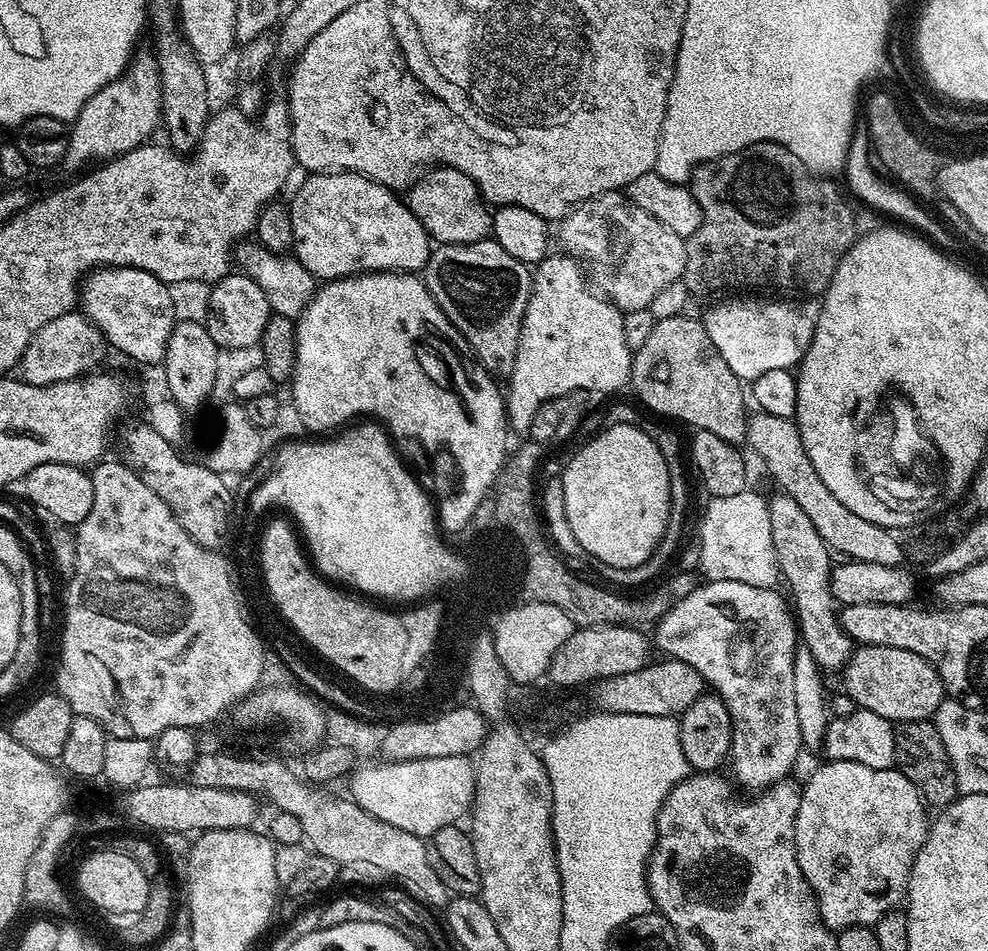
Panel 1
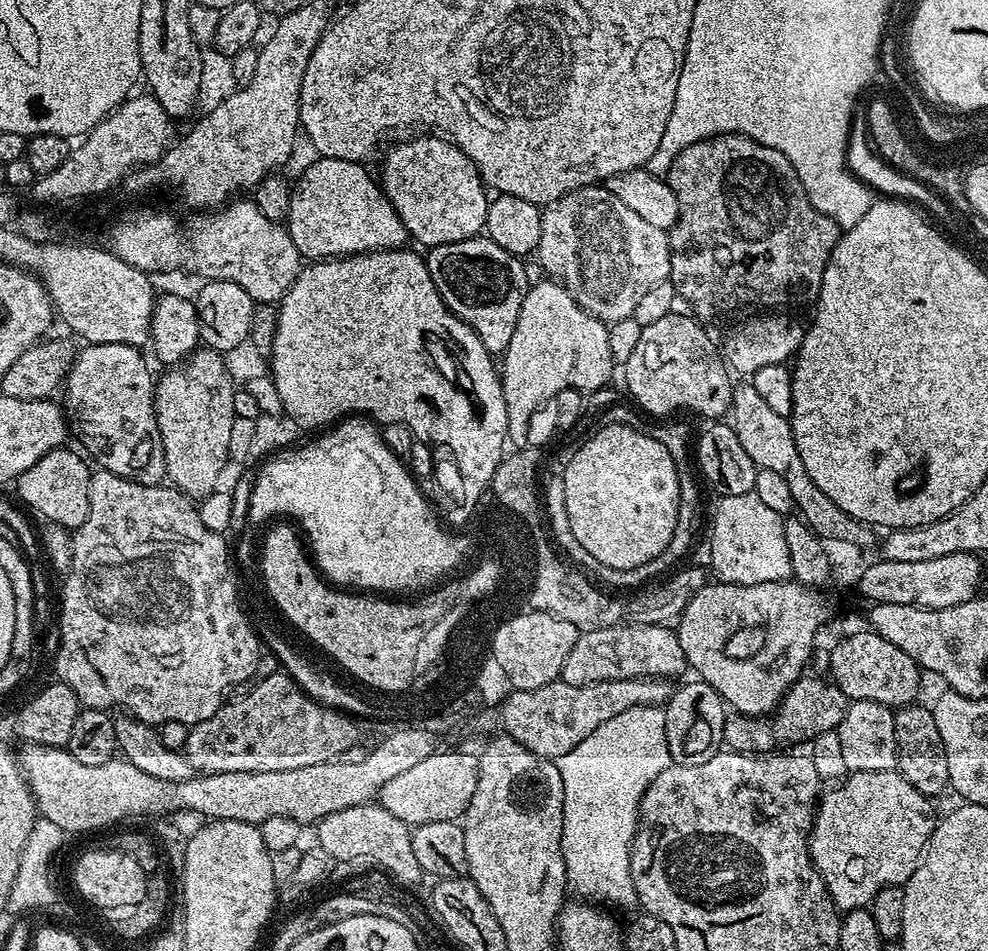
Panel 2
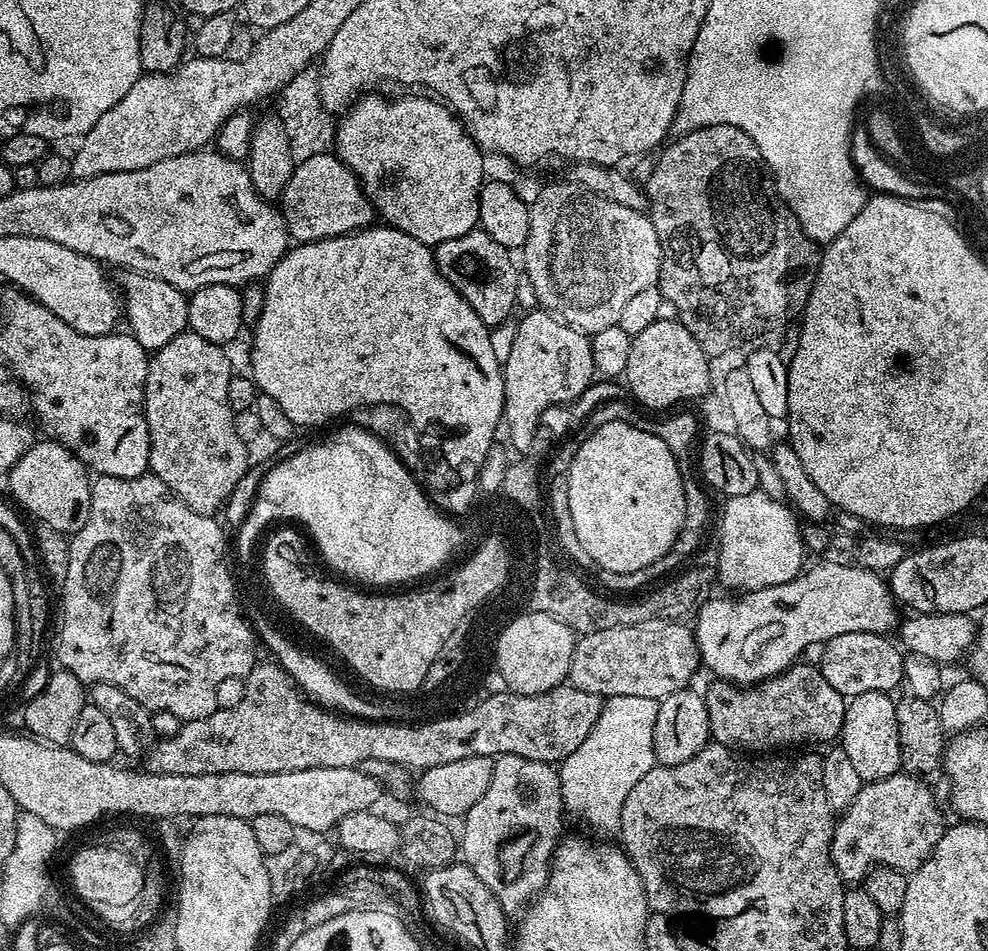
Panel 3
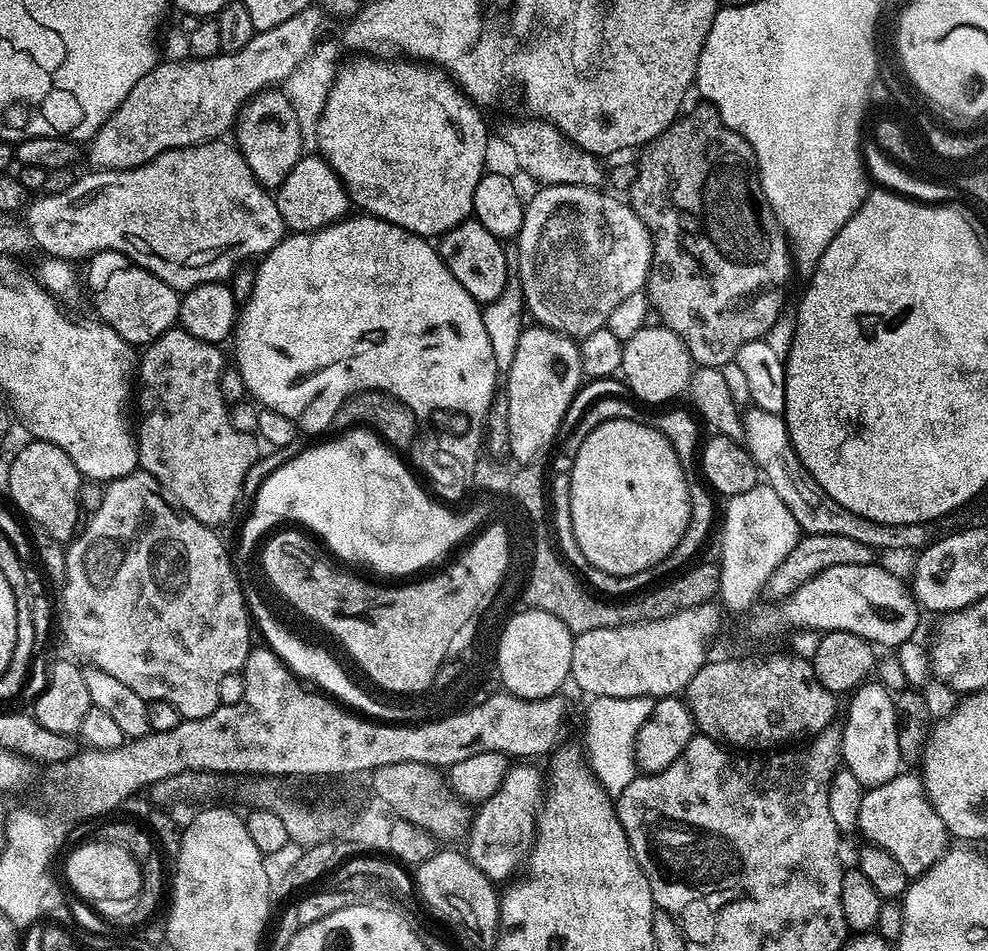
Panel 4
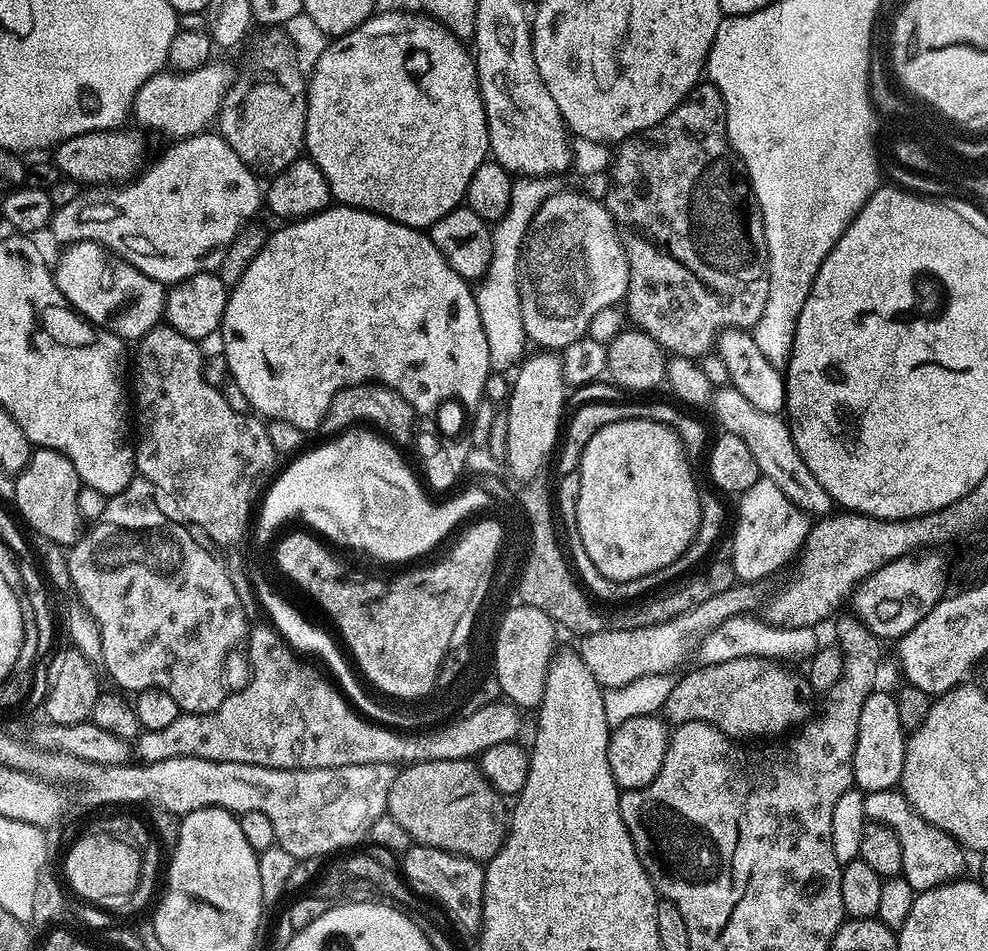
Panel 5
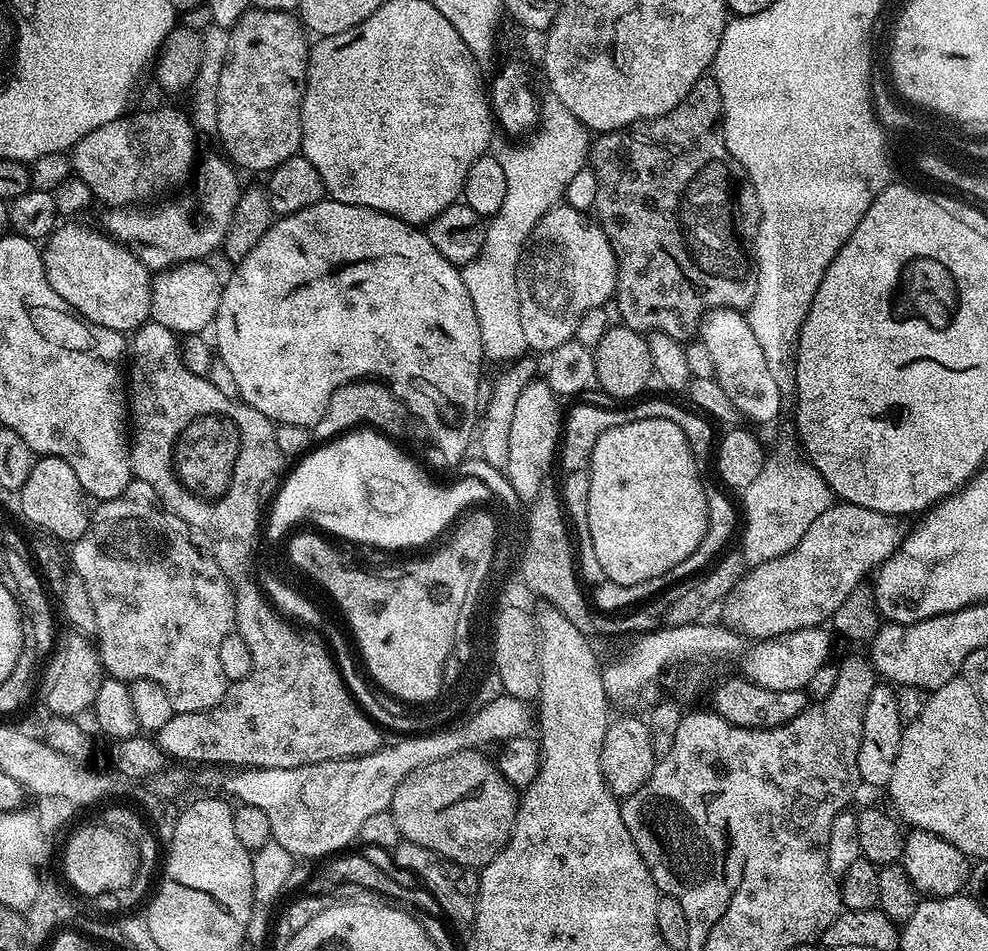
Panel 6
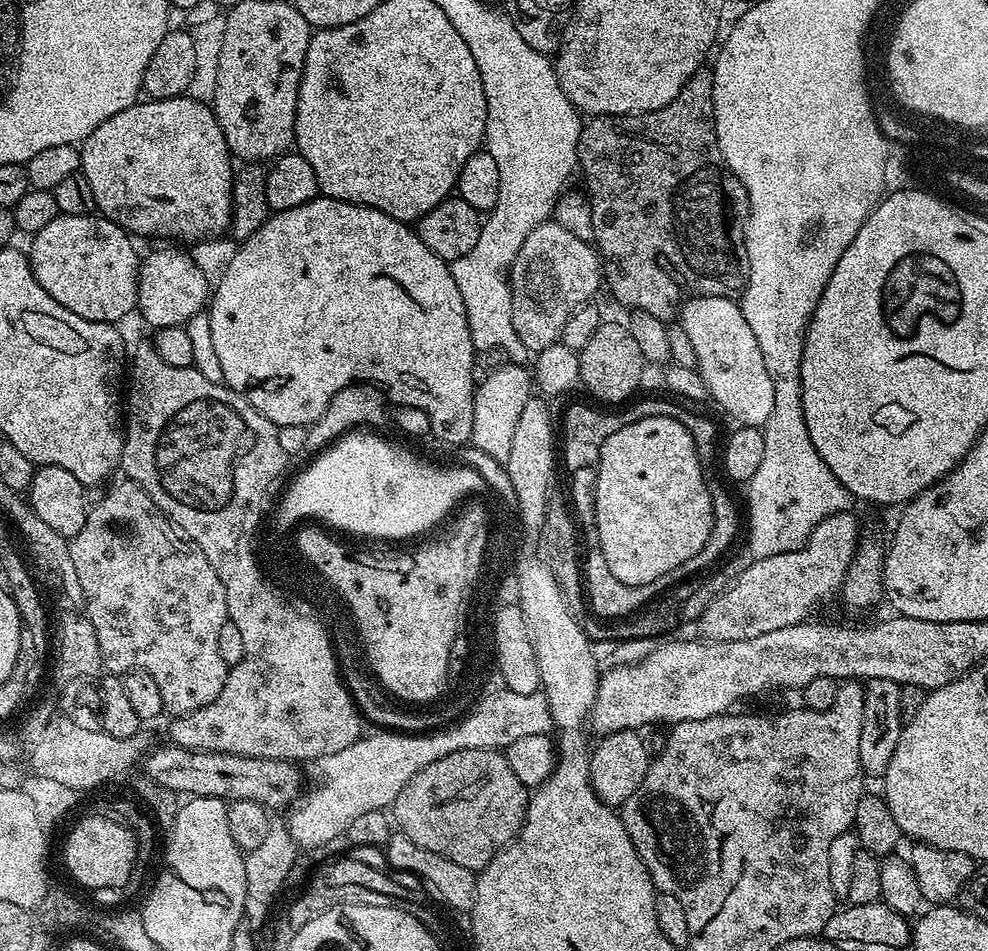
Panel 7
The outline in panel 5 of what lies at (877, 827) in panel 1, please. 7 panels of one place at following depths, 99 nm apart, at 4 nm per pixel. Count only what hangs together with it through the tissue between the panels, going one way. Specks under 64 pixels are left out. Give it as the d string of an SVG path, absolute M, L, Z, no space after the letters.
M899 790L886 792L869 792L864 797L865 814L872 822L885 824L894 834L898 834L898 842L902 842L903 877L918 894L936 888L940 884L949 884L957 879L964 868L965 849L950 834L943 832L938 826L926 822L908 805L904 793Z

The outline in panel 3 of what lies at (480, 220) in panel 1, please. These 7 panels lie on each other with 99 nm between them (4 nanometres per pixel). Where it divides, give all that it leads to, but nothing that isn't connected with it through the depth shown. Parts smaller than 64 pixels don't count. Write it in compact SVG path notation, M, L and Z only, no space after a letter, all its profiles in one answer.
M376 94L361 95L352 107L339 117L339 120L341 119L340 125L335 125L334 128L334 154L356 175L362 190L368 195L368 200L375 208L377 217L385 225L402 230L406 234L410 234L410 238L418 238L418 242L429 246L450 242L450 238L462 238L462 234L473 231L480 223L478 198L480 197L480 186L486 179L486 173L484 173L486 156L480 145L477 144L476 139L472 137L471 131L466 127L464 121L447 104L428 94L423 94L424 96L404 96L401 100L387 100L384 96L372 95Z

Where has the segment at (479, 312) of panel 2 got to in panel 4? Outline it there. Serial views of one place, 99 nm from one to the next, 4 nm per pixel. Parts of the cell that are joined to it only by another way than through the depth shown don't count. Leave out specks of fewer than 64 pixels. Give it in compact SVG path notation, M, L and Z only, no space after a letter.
M474 218L464 220L458 226L445 232L438 240L438 251L446 262L450 274L462 282L462 286L483 306L494 302L504 293L510 275L510 256L504 253L505 245L486 226L482 226Z

